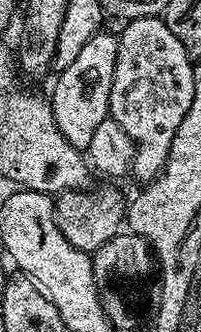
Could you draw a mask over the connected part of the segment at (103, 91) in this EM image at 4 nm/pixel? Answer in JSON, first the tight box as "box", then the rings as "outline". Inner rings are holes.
{"box":[48,32,118,151],"outline":[[[100,32],[84,44],[80,56],[68,64],[58,75],[58,83],[54,86],[54,95],[48,101],[56,128],[76,149],[85,151],[92,144],[92,136],[96,128],[110,113],[110,93],[112,92],[112,76],[116,68],[116,52],[118,51],[118,34]]]}

